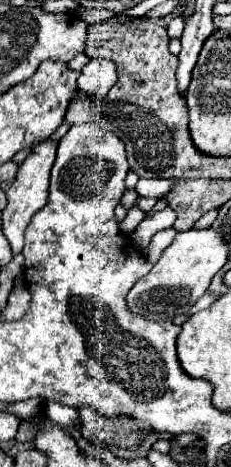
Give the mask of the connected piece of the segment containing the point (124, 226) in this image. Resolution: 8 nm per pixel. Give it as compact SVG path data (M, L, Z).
M129 209L125 219L119 221L119 229L125 233L125 235L131 235L131 231L139 225L139 221L145 217L145 213L141 213L139 209Z

